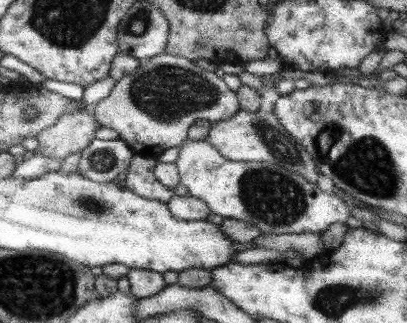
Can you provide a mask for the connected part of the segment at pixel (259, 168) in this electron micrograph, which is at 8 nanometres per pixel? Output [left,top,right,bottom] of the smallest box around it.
[174,140,351,235]

